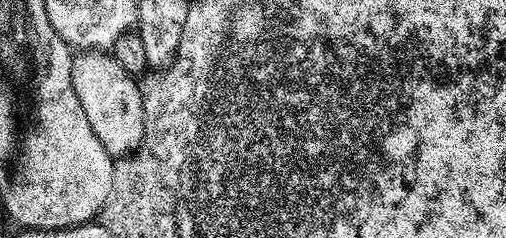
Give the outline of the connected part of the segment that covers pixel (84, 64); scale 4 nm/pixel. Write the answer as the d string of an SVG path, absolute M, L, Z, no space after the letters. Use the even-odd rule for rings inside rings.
M82 51L72 56L70 81L90 128L112 158L120 159L139 147L144 135L144 107L140 84L108 52Z

